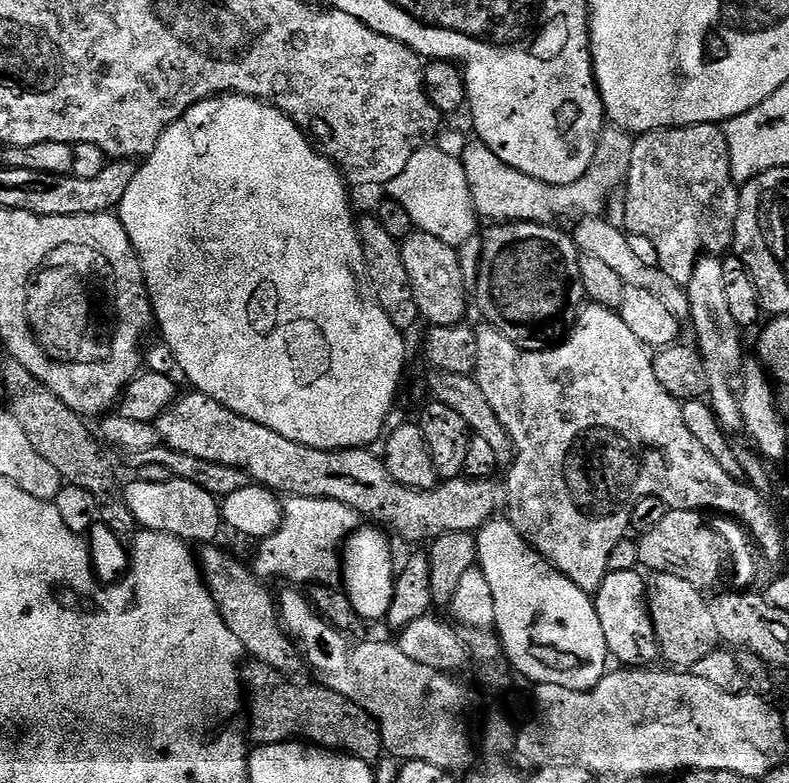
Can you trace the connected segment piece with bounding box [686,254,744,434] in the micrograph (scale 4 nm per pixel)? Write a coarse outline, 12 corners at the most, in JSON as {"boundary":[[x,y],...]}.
{"boundary":[[705,254],[686,285],[690,325],[725,432],[744,428],[732,375],[742,329],[723,259]]}

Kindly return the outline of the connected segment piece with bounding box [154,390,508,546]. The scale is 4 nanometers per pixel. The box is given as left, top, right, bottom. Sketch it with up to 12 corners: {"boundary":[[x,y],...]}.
{"boundary":[[195,390],[167,447],[285,497],[342,502],[416,544],[475,534],[496,478],[402,486],[368,448],[315,448]]}

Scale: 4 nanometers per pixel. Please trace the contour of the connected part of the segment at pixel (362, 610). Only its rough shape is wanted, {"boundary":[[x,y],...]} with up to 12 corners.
{"boundary":[[376,526],[342,548],[342,588],[357,614],[383,621],[398,564]]}

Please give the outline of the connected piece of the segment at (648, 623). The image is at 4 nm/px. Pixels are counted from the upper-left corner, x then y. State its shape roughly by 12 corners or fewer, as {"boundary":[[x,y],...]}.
{"boundary":[[639,571],[609,572],[594,594],[609,657],[661,659]]}

